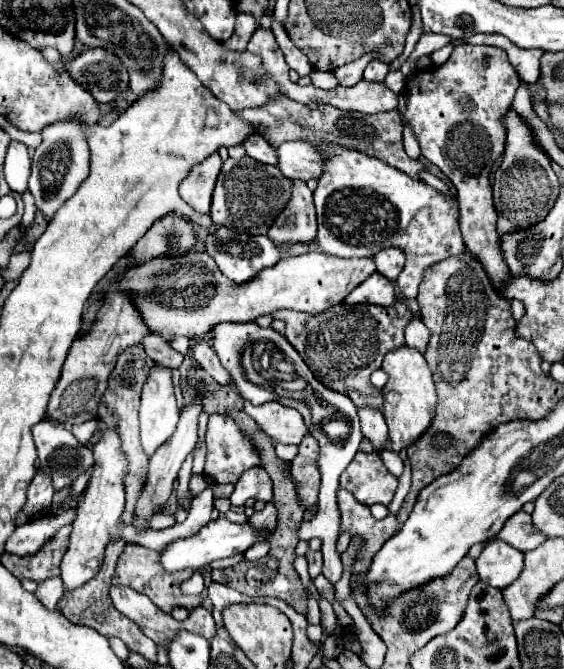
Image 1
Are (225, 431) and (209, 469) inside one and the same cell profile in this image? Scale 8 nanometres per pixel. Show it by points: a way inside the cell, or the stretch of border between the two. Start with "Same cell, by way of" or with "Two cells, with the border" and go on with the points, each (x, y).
Same cell, by way of (217, 448)

